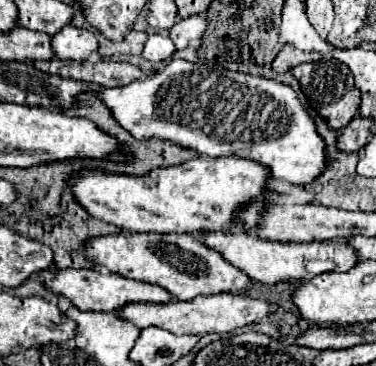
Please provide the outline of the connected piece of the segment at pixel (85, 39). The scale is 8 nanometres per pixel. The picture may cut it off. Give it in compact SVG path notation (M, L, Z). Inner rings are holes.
M66 26L58 34L52 36L52 48L56 58L60 60L82 62L94 52L98 52L98 40L90 30Z

